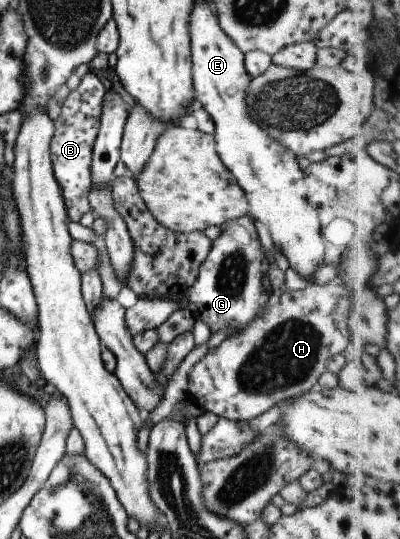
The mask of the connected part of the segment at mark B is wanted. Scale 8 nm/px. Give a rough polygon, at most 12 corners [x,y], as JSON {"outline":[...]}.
{"outline":[[91,71],[62,101],[49,143],[69,221],[90,212],[91,147],[106,89]]}

